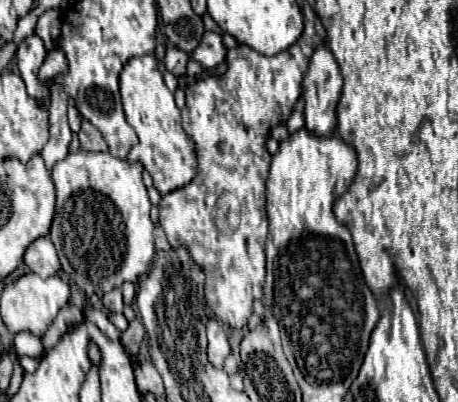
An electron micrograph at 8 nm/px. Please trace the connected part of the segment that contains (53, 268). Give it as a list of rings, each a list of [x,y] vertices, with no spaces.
[[[40,237],[32,245],[28,245],[24,263],[40,277],[50,277],[60,271],[60,261],[50,237]]]

